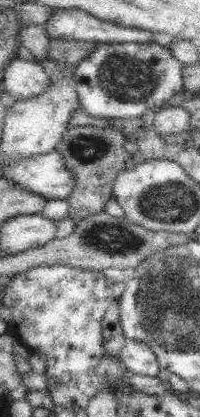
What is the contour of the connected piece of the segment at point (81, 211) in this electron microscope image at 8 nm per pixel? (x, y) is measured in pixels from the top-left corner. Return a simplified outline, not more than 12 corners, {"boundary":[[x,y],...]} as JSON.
{"boundary":[[77,127],[56,151],[77,177],[75,225],[103,212],[132,159],[110,127]]}

